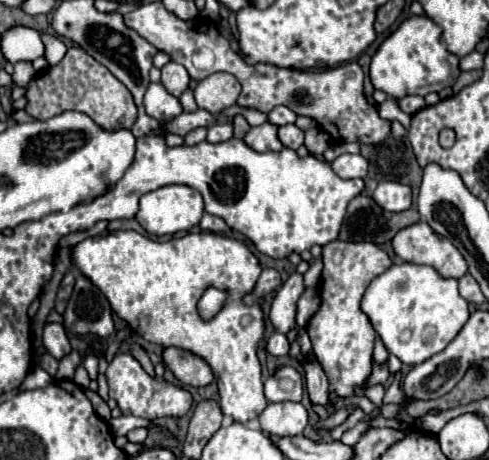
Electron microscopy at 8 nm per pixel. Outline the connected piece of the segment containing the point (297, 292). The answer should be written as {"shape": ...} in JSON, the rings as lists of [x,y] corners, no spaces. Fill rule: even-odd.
{"shape":[[[297,272],[291,274],[289,280],[279,288],[279,292],[271,304],[271,312],[269,312],[269,320],[277,332],[287,334],[291,328],[295,328],[297,300],[303,294],[303,290],[305,290],[303,276]]]}

